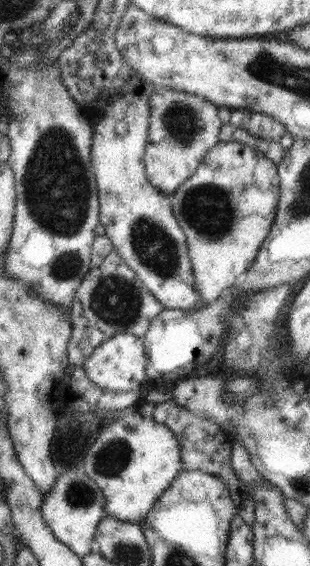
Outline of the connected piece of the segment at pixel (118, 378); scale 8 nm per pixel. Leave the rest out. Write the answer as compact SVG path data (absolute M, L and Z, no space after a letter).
M124 332L115 334L107 341L101 342L101 345L97 346L86 360L83 369L86 371L87 377L98 388L136 392L142 389L147 379L146 363L147 356L142 337Z

